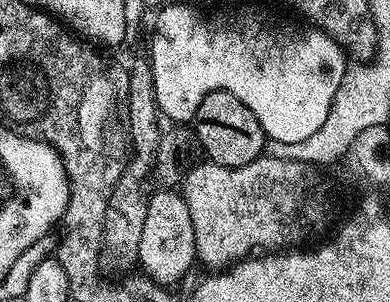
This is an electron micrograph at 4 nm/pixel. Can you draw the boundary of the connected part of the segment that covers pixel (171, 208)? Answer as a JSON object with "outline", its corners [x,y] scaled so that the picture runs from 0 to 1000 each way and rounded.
{"outline":[[[413,626],[423,632],[392,632],[382,649],[377,679],[377,722],[367,732],[367,785],[356,785],[356,825],[351,828],[349,868],[362,871],[359,894],[395,924],[400,937],[436,944],[454,937],[485,894],[495,871],[508,868],[505,828],[500,825],[500,758],[490,745],[490,705],[474,675],[472,642],[438,632],[444,626]]]}

